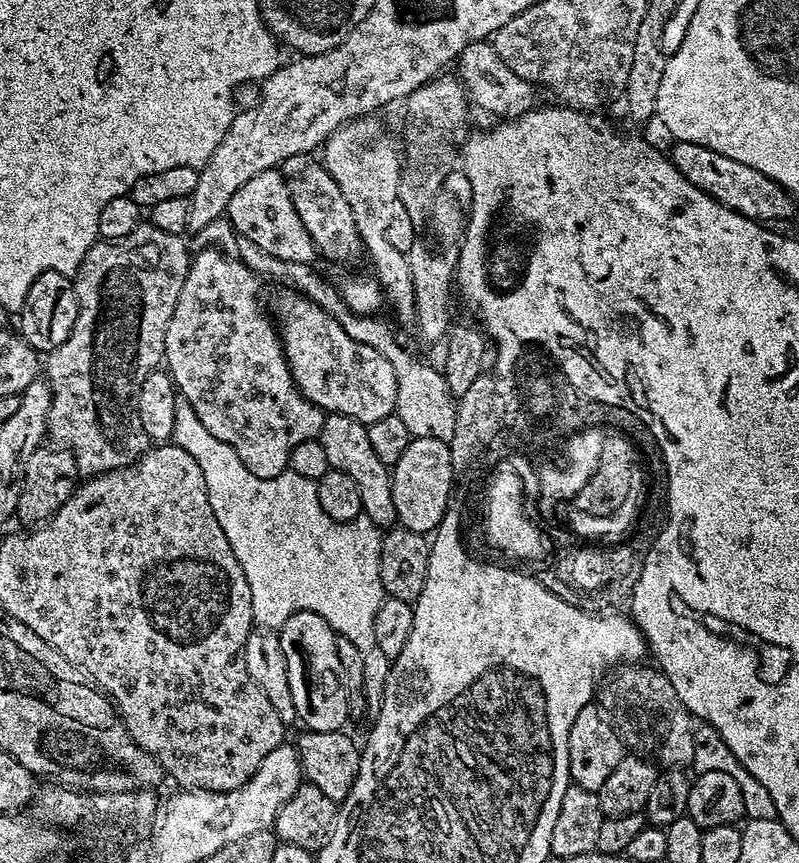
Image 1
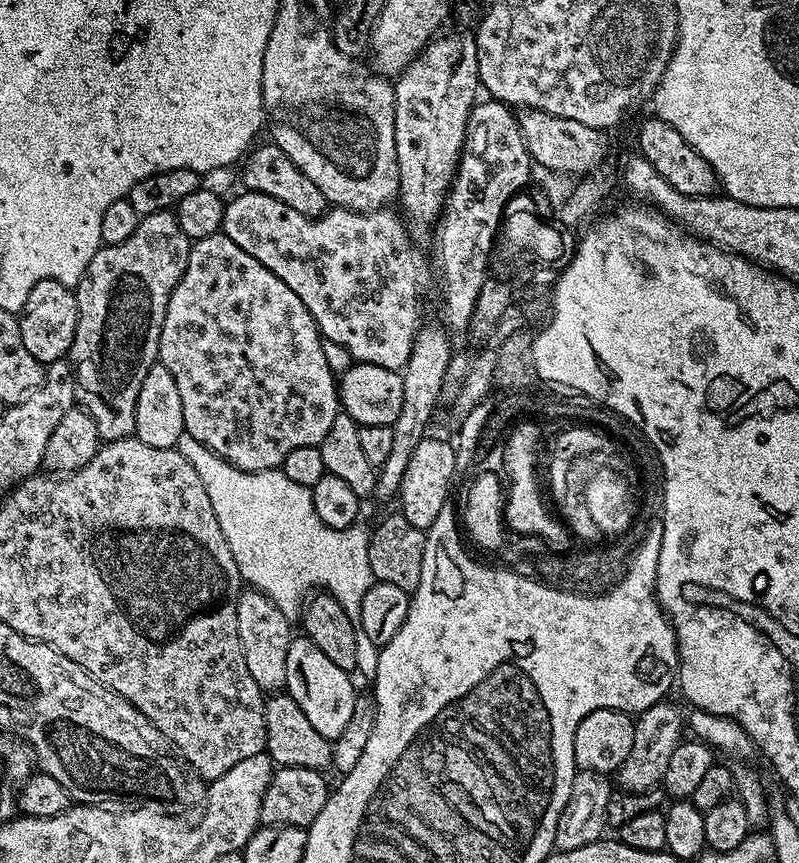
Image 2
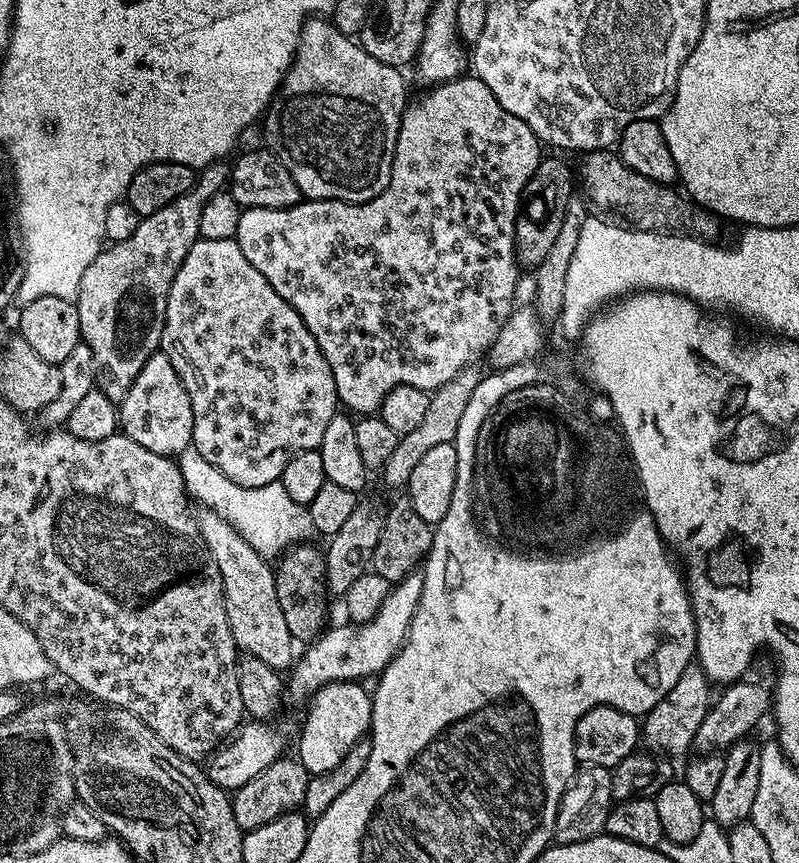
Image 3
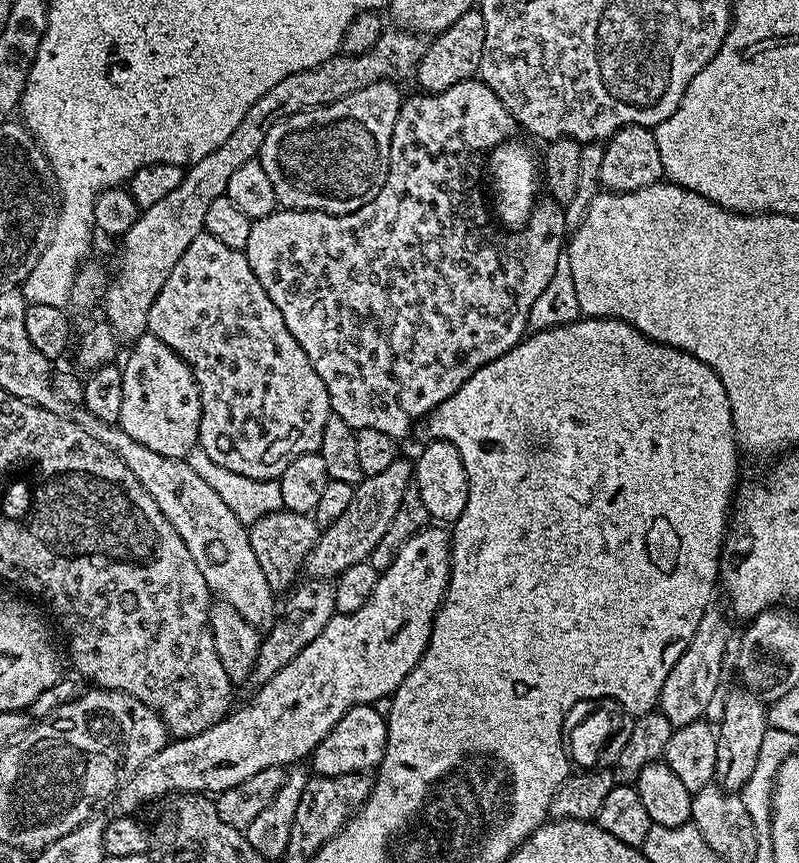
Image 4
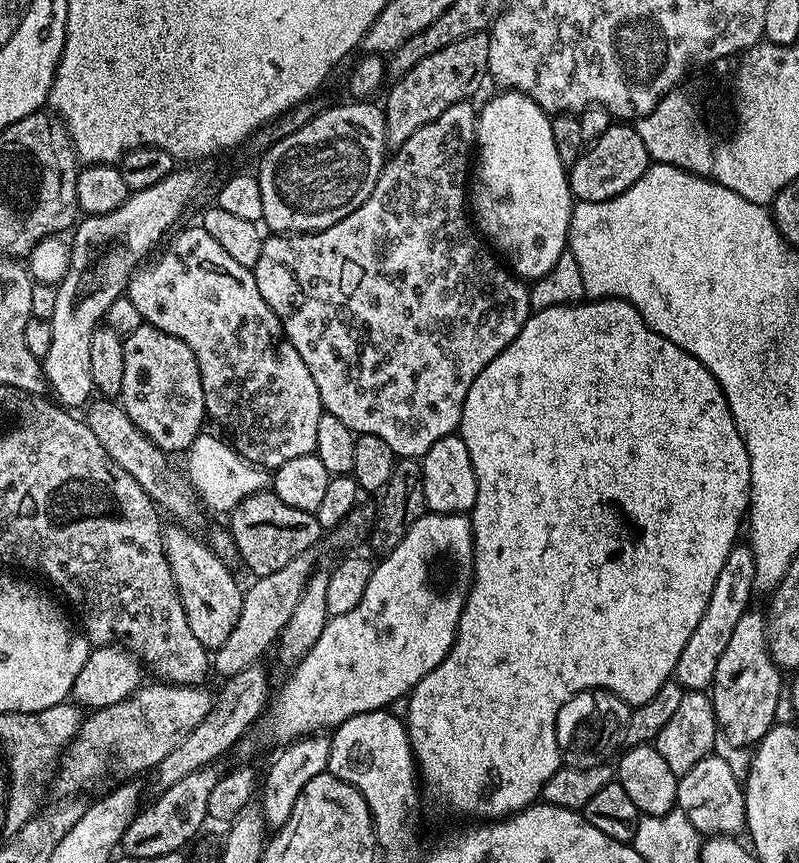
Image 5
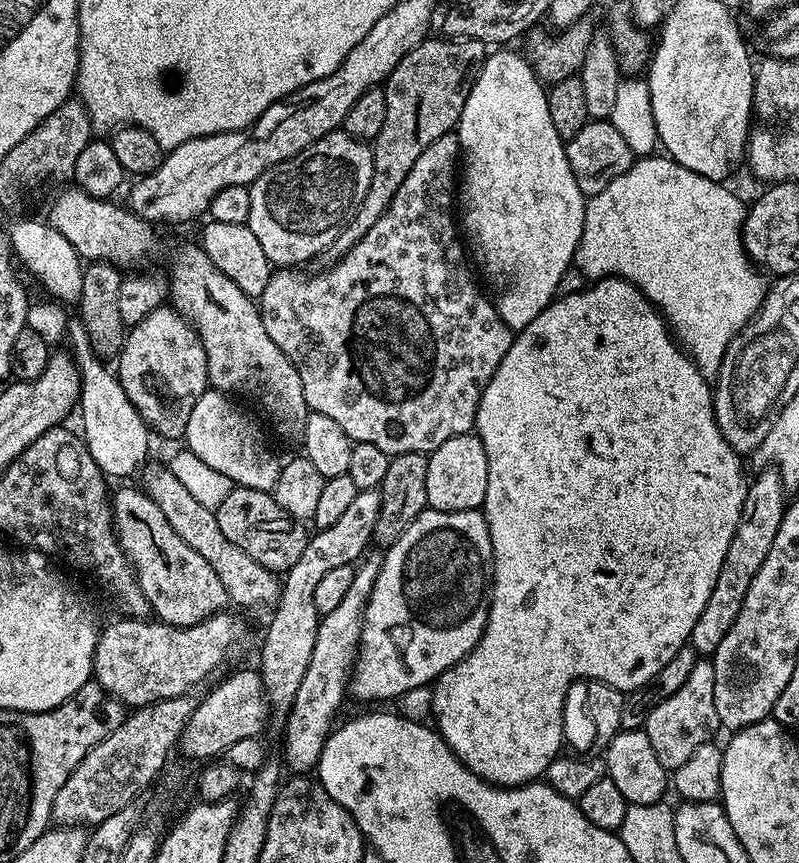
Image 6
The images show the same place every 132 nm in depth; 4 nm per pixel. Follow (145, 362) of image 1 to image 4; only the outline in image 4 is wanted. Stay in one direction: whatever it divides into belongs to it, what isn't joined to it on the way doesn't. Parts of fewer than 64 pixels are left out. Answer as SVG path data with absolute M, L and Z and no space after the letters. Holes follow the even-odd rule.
M399 30L385 31L383 36L378 38L378 42L366 54L361 56L345 56L337 54L326 62L314 66L310 70L302 70L282 78L282 82L274 82L250 110L246 110L246 118L238 122L238 126L231 132L230 138L218 146L218 150L210 150L206 158L202 158L197 164L191 165L185 171L182 182L178 182L177 188L172 193L166 194L166 198L149 208L143 209L140 217L130 226L130 230L119 241L120 257L116 260L116 273L111 273L106 287L102 292L102 304L104 300L103 319L111 326L113 332L121 341L134 342L139 336L148 332L148 319L150 318L150 306L154 306L154 298L158 298L158 290L166 286L166 278L170 278L170 270L178 266L178 258L186 254L186 246L194 242L204 232L206 222L206 210L214 202L214 198L225 195L230 186L230 174L235 174L246 162L257 159L260 154L262 142L266 142L266 134L276 125L276 121L281 119L282 114L293 116L299 112L305 112L311 108L320 108L323 104L334 102L338 98L346 98L346 94L354 94L354 90L362 90L362 86L370 86L379 80L390 80L401 82L413 75L420 64L422 54L426 54L430 40L427 35L414 32L402 32Z

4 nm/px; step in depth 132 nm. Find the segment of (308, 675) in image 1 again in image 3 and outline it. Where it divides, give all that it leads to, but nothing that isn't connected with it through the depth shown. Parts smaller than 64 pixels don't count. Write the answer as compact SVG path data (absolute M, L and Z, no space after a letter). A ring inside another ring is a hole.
M335 680L332 684L322 684L312 693L307 701L308 713L304 716L304 729L300 732L300 753L298 759L309 774L334 770L342 758L350 752L350 746L365 739L372 726L372 698L369 689L363 688L363 683L354 680Z

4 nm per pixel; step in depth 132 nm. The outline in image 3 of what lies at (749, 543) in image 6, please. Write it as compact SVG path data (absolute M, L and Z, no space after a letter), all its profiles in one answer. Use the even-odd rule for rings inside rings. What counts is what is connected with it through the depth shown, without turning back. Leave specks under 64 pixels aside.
M698 666L688 667L682 678L674 682L674 690L670 690L670 694L666 694L666 698L662 698L662 702L658 702L658 706L654 706L643 717L643 747L665 758L677 758L687 748L691 749L698 734L698 726L702 726L702 718L706 718L710 707L708 688L710 689L710 681L703 670Z

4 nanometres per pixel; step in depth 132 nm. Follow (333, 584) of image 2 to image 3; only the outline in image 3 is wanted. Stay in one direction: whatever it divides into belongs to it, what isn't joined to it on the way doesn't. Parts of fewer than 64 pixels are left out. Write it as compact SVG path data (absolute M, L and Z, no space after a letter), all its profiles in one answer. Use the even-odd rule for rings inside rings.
M191 446L180 453L178 463L184 479L184 491L189 497L196 499L197 496L207 511L218 513L242 538L246 538L246 542L250 542L250 546L254 546L254 550L258 550L260 556L279 557L286 549L311 541L317 535L307 507L294 502L280 483L253 488L238 486L238 482L226 478L222 470L210 466L210 462L206 462L206 458L202 458L202 454Z

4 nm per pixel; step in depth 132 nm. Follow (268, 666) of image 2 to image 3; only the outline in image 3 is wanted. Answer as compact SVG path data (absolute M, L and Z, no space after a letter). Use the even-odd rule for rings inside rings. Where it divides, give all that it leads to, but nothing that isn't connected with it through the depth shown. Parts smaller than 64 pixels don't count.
M207 510L201 513L198 516L200 533L204 539L204 545L208 547L218 566L218 574L222 574L226 618L230 622L230 634L234 634L237 649L244 656L253 656L261 662L266 662L266 666L270 666L278 673L291 669L294 664L294 652L292 656L294 641L290 634L290 626L286 626L286 617L282 615L282 605L278 603L278 590L274 590L276 574L273 565L265 557L260 556L258 550L254 550L254 546L250 546L250 542L246 542L246 538L242 538L218 513Z

